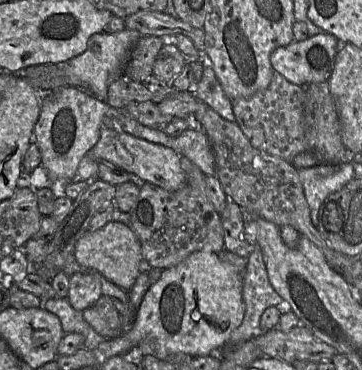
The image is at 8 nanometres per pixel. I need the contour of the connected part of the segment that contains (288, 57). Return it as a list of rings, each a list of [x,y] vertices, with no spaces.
[[[322,32],[310,36],[304,41],[293,41],[291,44],[276,48],[270,55],[270,62],[274,71],[280,73],[288,81],[307,86],[313,83],[328,81],[338,52],[338,39],[330,34]]]

